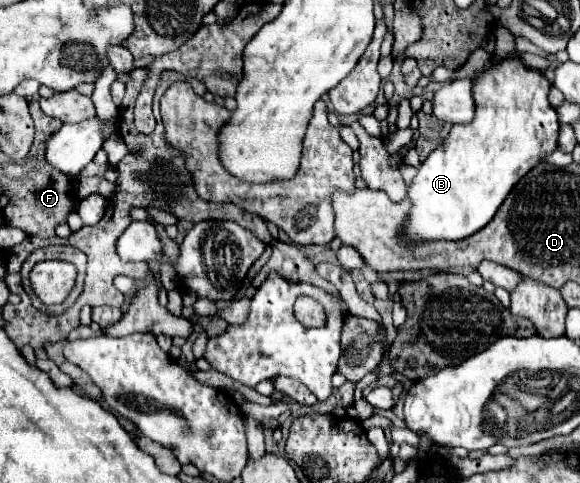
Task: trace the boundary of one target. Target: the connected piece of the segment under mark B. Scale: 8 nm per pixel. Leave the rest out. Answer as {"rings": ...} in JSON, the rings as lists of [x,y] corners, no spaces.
{"rings":[[[518,54],[506,56],[502,60],[490,58],[490,68],[474,82],[474,102],[476,114],[468,126],[454,124],[446,140],[420,164],[418,174],[408,186],[408,200],[412,202],[408,218],[400,228],[400,240],[408,246],[422,242],[448,240],[458,242],[480,228],[484,228],[512,190],[512,186],[538,164],[540,156],[556,150],[558,146],[558,114],[548,102],[548,80],[538,72],[520,64]]]}

